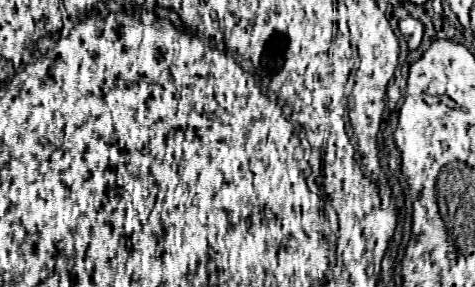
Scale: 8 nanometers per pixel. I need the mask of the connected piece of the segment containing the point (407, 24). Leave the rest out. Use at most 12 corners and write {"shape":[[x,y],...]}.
{"shape":[[406,16],[400,20],[400,32],[410,50],[420,46],[424,26]]}

